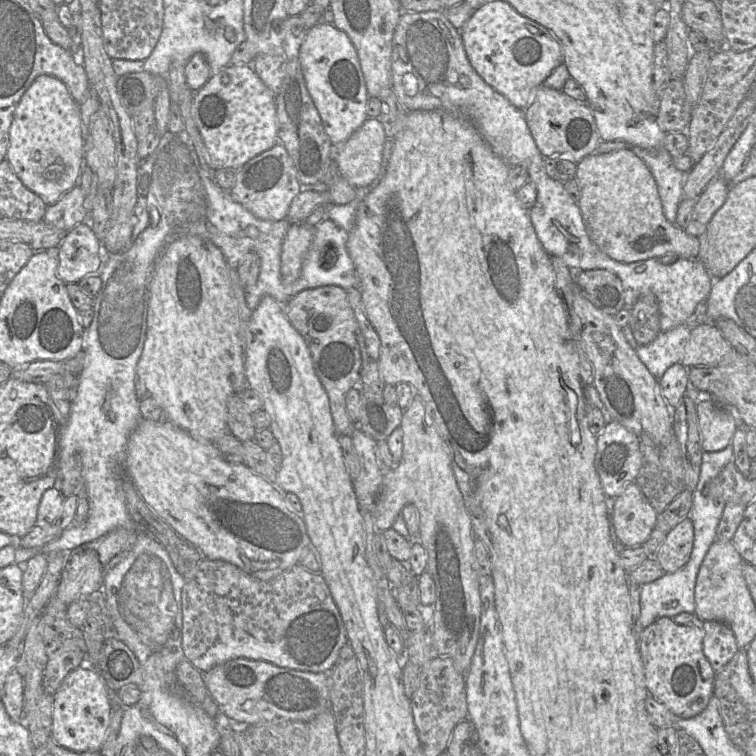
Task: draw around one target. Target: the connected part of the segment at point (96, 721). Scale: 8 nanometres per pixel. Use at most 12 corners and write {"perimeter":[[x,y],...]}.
{"perimeter":[[82,663],[54,694],[51,738],[99,752],[109,690]]}

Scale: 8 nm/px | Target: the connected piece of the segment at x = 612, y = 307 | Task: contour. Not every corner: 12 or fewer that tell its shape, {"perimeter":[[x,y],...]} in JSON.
{"perimeter":[[604,269],[578,271],[580,293],[602,312],[624,308],[624,289]]}

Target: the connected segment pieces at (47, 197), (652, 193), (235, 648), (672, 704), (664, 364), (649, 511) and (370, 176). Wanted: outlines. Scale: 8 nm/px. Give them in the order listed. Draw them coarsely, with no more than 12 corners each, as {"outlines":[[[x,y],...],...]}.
{"outlines":[[[38,76],[6,160],[49,206],[78,185],[85,136],[67,86]],[[629,144],[584,157],[575,178],[592,242],[632,263],[697,259],[666,219]],[[202,558],[183,653],[330,673],[347,643],[323,576]],[[661,617],[639,634],[650,696],[701,713],[716,672],[702,626]],[[688,321],[636,353],[656,379],[681,363],[694,326]],[[636,482],[615,498],[612,525],[642,546],[658,513]],[[367,118],[332,144],[340,176],[355,188],[381,173],[386,141]]]}

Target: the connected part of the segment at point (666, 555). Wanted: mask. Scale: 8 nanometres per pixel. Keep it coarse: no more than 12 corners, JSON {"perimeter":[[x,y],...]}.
{"perimeter":[[690,518],[670,529],[654,558],[664,573],[689,560],[694,542]]}

